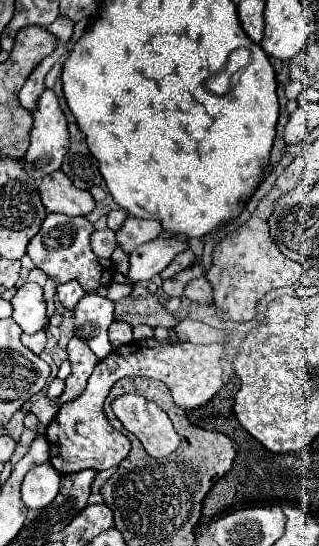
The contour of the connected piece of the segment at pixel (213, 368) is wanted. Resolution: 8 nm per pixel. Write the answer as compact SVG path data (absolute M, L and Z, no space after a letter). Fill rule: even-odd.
M142 339L122 345L114 349L108 357L104 357L94 373L88 379L88 385L80 397L72 399L68 405L62 405L58 415L46 429L46 437L50 443L50 463L58 473L72 473L84 469L110 469L120 465L120 461L128 455L128 437L118 433L110 427L102 403L112 389L112 385L128 375L142 375L142 377L156 377L158 381L166 383L172 391L172 397L178 407L182 409L198 409L206 405L222 387L222 359L226 357L222 343L212 345L198 345L190 341L170 341L162 343L158 339Z

